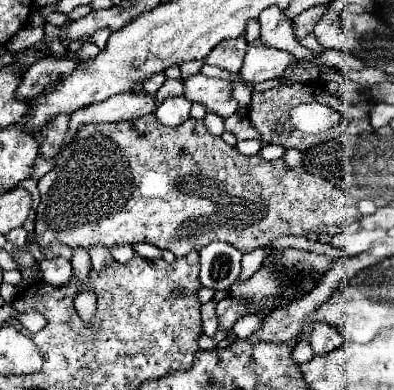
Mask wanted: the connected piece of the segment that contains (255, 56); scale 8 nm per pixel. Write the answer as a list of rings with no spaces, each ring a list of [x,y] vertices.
[[[256,38],[254,42],[248,44],[248,52],[244,56],[240,74],[244,76],[246,82],[258,84],[258,82],[282,76],[284,70],[288,70],[296,62],[298,60],[290,52],[270,48],[266,44],[262,44],[260,38]]]

